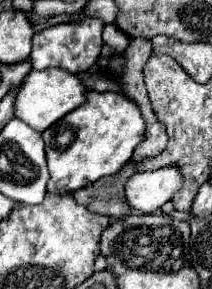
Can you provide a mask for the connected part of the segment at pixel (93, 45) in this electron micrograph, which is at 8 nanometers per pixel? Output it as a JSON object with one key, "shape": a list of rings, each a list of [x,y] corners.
{"shape":[[[87,18],[81,24],[57,24],[57,26],[45,28],[41,34],[33,36],[33,52],[29,56],[33,70],[45,70],[51,66],[59,66],[73,74],[87,72],[101,54],[101,46],[103,46],[101,30],[103,30],[103,22],[97,18]]]}

